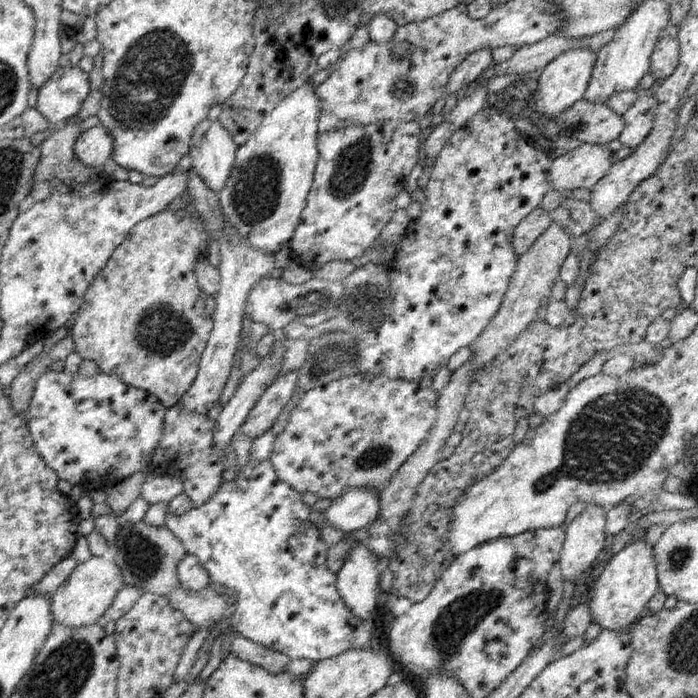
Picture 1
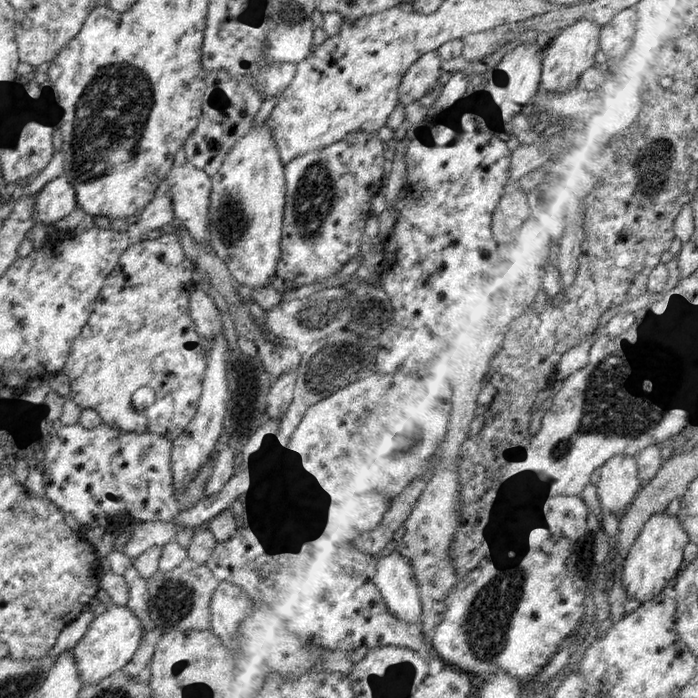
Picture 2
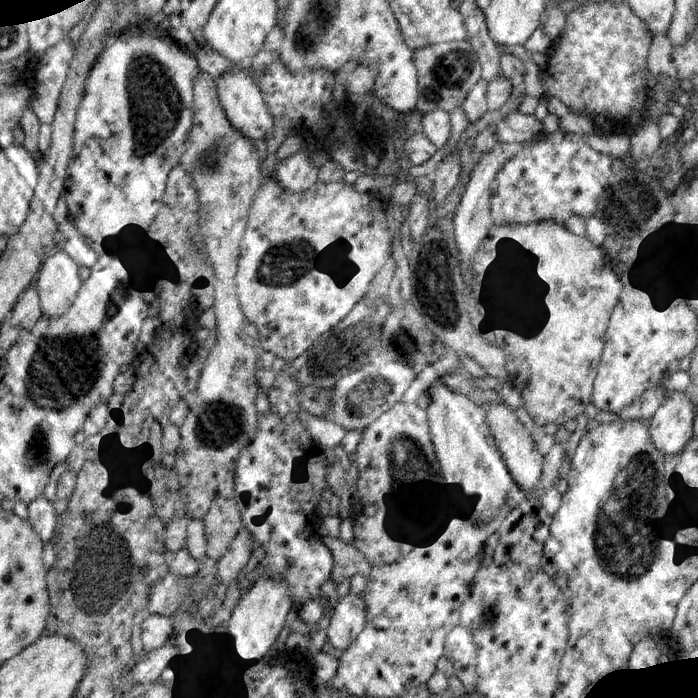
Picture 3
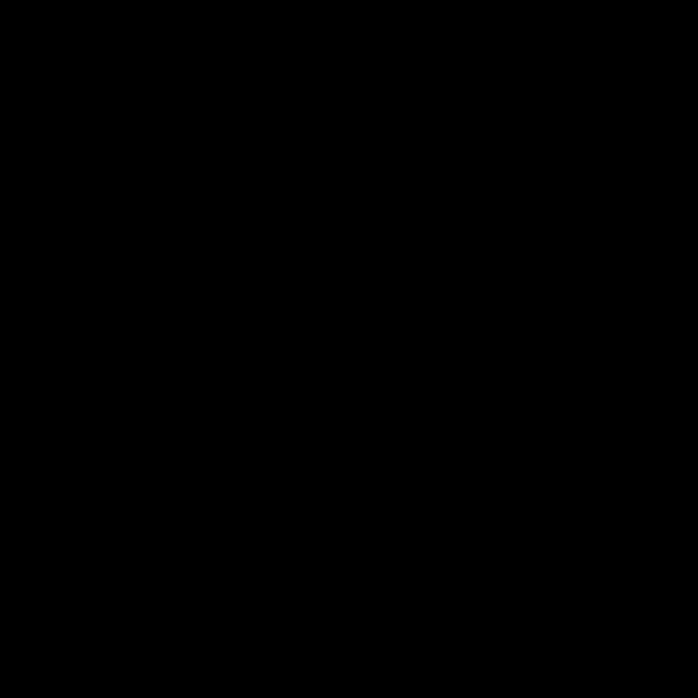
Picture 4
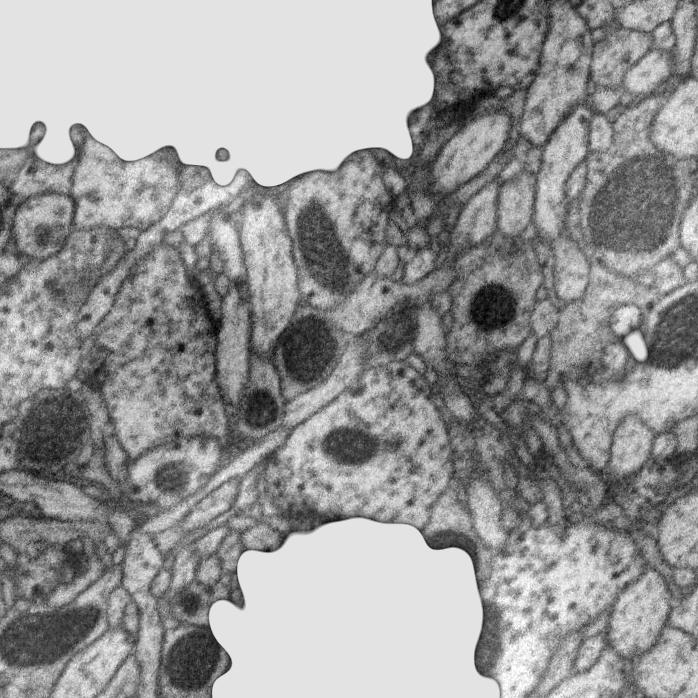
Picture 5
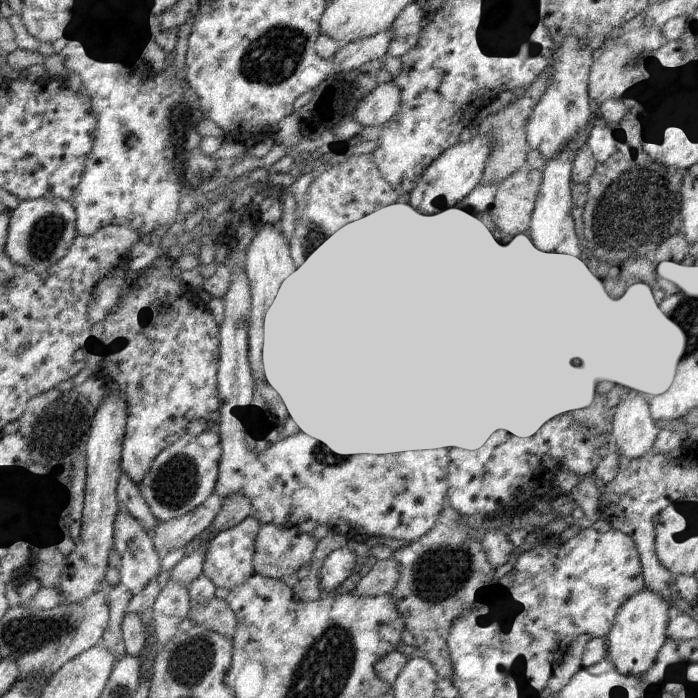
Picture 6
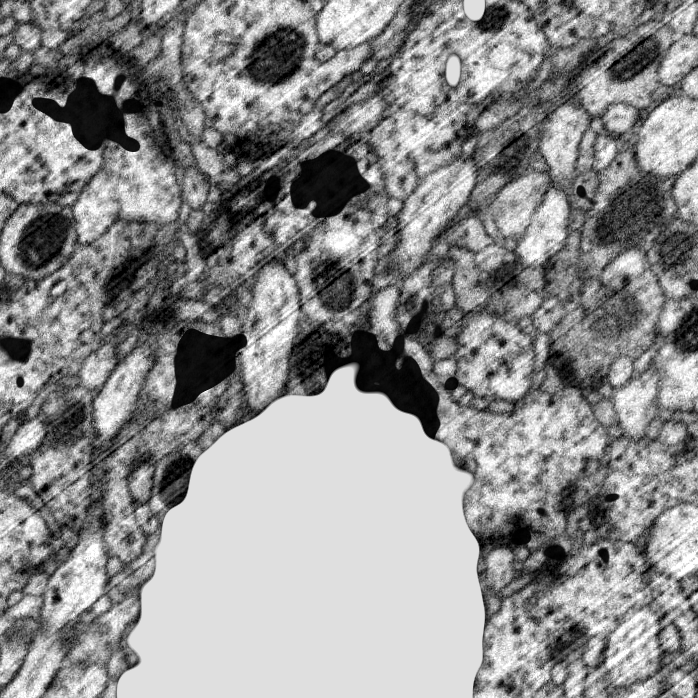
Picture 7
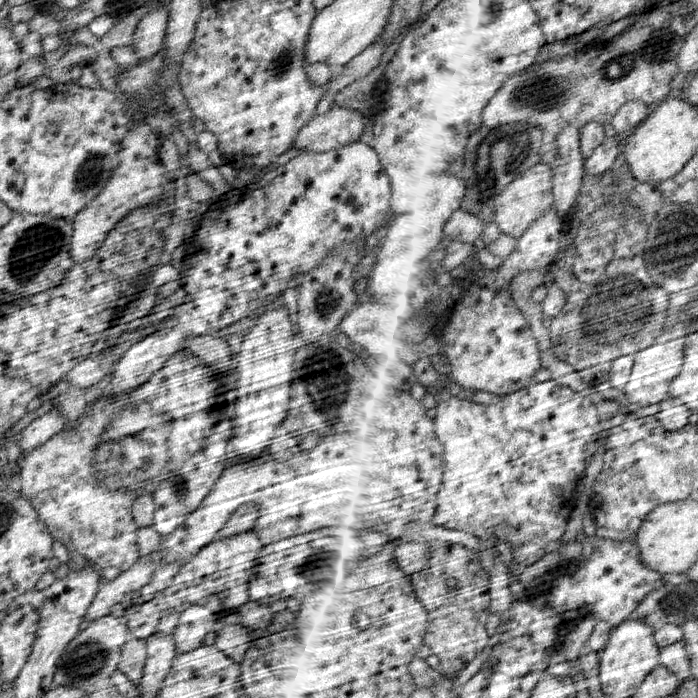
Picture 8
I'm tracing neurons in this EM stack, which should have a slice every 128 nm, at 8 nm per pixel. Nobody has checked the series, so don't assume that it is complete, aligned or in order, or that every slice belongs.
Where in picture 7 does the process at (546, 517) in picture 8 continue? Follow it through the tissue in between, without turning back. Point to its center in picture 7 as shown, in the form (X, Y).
(521, 462)

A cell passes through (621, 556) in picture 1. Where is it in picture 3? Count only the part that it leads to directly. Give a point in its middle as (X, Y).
(2, 197)

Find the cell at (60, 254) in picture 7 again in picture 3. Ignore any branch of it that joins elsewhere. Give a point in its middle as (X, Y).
(670, 430)

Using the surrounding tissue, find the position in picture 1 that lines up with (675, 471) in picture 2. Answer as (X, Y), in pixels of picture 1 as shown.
(650, 522)

